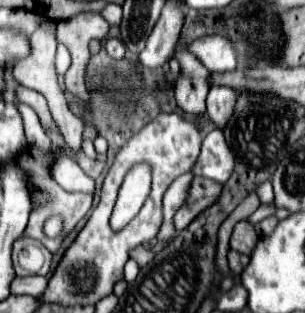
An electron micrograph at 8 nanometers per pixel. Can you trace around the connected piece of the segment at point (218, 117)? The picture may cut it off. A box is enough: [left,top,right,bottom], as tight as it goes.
[206,86,236,130]

